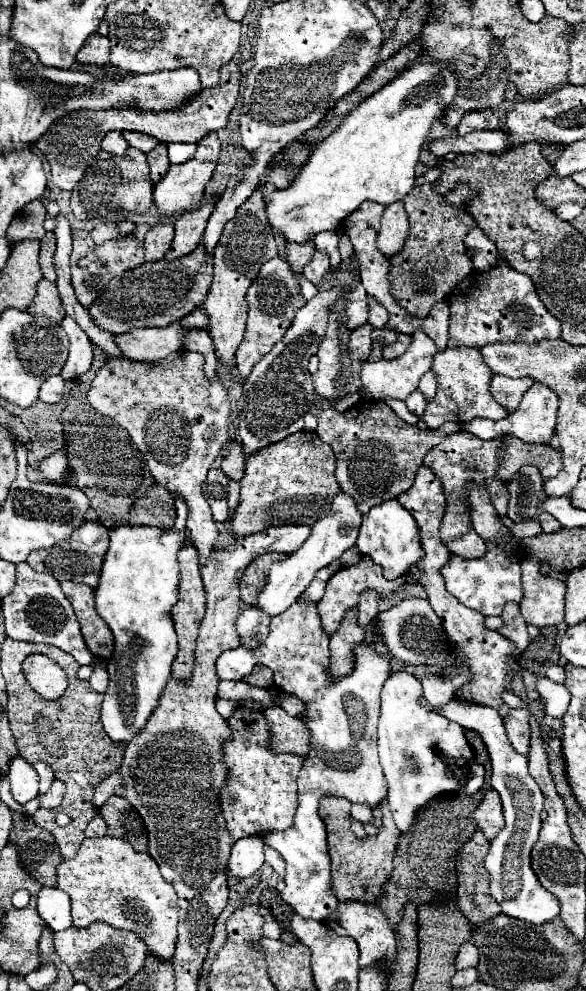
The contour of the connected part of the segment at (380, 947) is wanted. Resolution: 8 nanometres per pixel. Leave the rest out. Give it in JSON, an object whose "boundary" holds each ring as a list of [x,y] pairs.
{"boundary":[[[340,901],[340,905],[334,909],[334,913],[328,915],[326,925],[338,933],[338,935],[348,935],[358,943],[360,949],[360,967],[368,967],[380,959],[386,959],[388,973],[394,967],[394,957],[396,957],[396,939],[394,931],[388,923],[388,917],[378,909],[376,903],[362,903],[362,901]]]}

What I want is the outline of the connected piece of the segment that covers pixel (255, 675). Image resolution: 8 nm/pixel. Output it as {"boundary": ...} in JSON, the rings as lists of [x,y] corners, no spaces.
{"boundary":[[[256,665],[256,667],[252,669],[252,673],[246,675],[242,681],[246,681],[248,685],[254,685],[254,687],[264,687],[264,689],[274,687],[272,671],[270,671],[268,667],[264,667],[264,665]]]}

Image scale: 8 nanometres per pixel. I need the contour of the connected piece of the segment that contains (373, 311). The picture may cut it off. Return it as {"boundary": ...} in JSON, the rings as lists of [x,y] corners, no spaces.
{"boundary":[[[370,301],[370,317],[368,317],[368,323],[374,329],[384,329],[386,323],[388,323],[388,311],[384,307],[380,307],[378,301]]]}

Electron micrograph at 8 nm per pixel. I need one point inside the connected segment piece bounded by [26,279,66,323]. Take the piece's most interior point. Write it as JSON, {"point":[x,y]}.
{"point":[47,302]}

